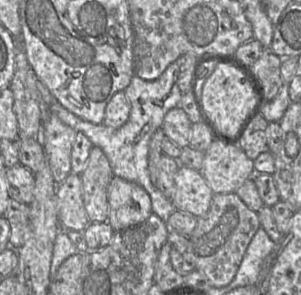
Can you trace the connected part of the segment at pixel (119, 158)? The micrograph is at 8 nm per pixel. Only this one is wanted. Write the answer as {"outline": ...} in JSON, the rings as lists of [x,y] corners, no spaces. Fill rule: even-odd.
{"outline":[[[170,64],[162,75],[155,80],[143,80],[134,75],[130,84],[124,89],[131,110],[127,122],[119,128],[112,128],[104,123],[94,124],[73,114],[58,101],[51,105],[51,111],[58,118],[77,132],[83,133],[89,138],[93,146],[102,149],[109,160],[113,176],[134,182],[145,189],[150,195],[152,213],[163,221],[167,221],[175,210],[170,199],[166,198],[150,180],[148,170],[149,142],[154,132],[161,128],[165,114],[172,108],[179,106],[181,91],[178,86],[179,65]]]}

